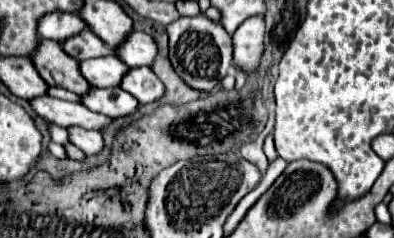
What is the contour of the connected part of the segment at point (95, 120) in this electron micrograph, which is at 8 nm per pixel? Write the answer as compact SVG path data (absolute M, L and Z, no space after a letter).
M52 96L34 98L30 104L36 110L36 114L40 114L48 122L52 122L56 126L62 126L62 128L80 126L80 128L86 128L86 130L102 132L104 128L108 128L112 124L112 118L108 118L104 114L94 114L92 110L88 110L82 104L64 102L64 100L52 98Z

